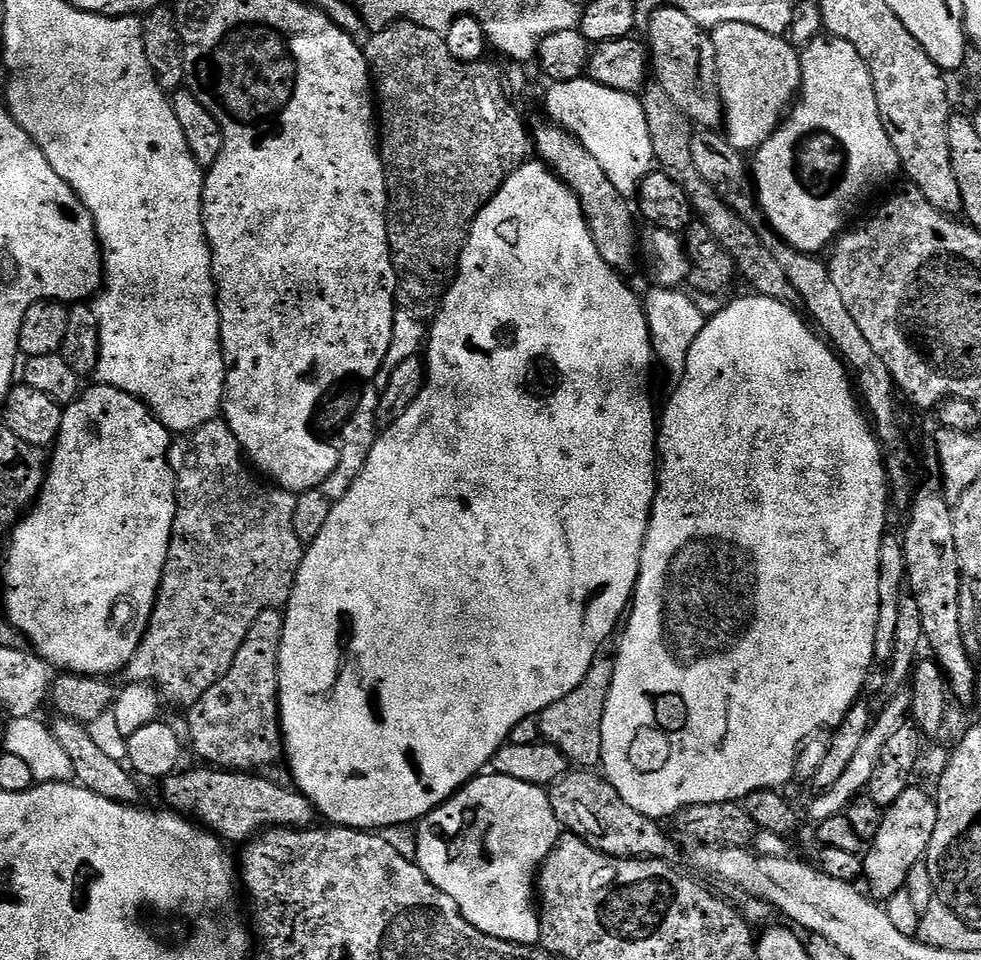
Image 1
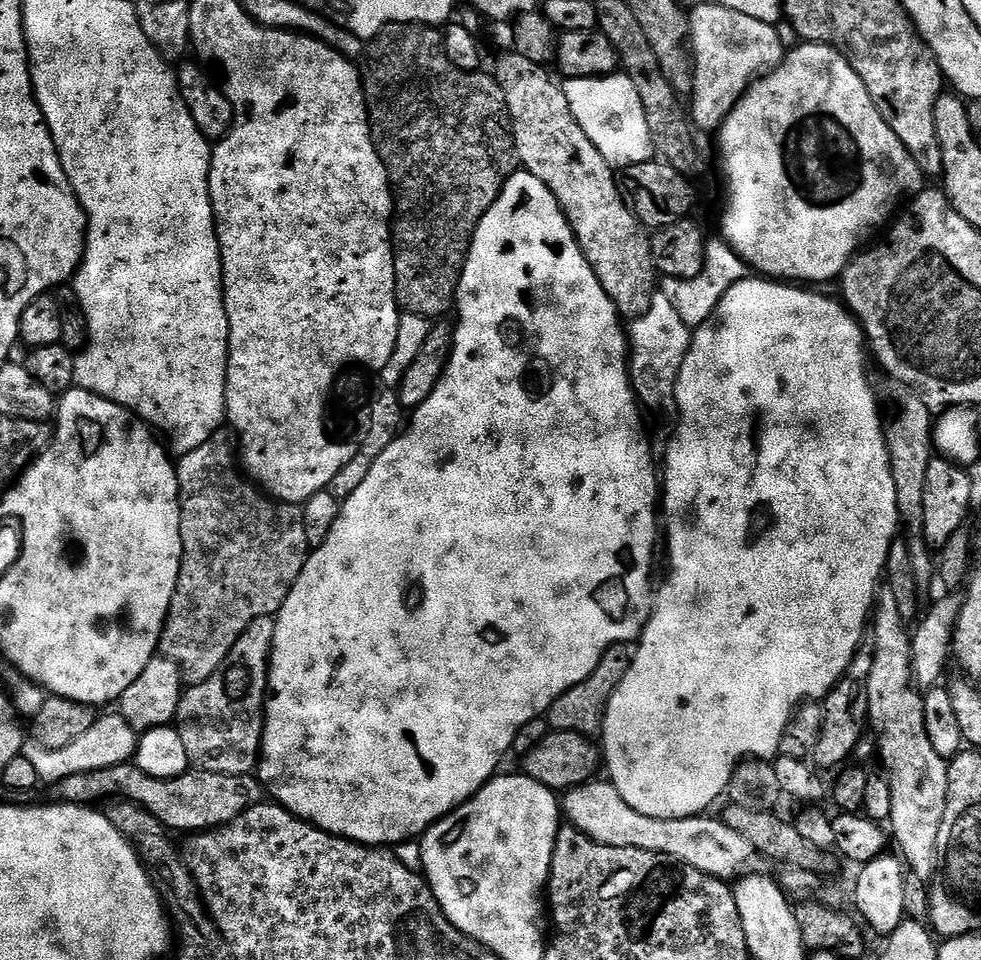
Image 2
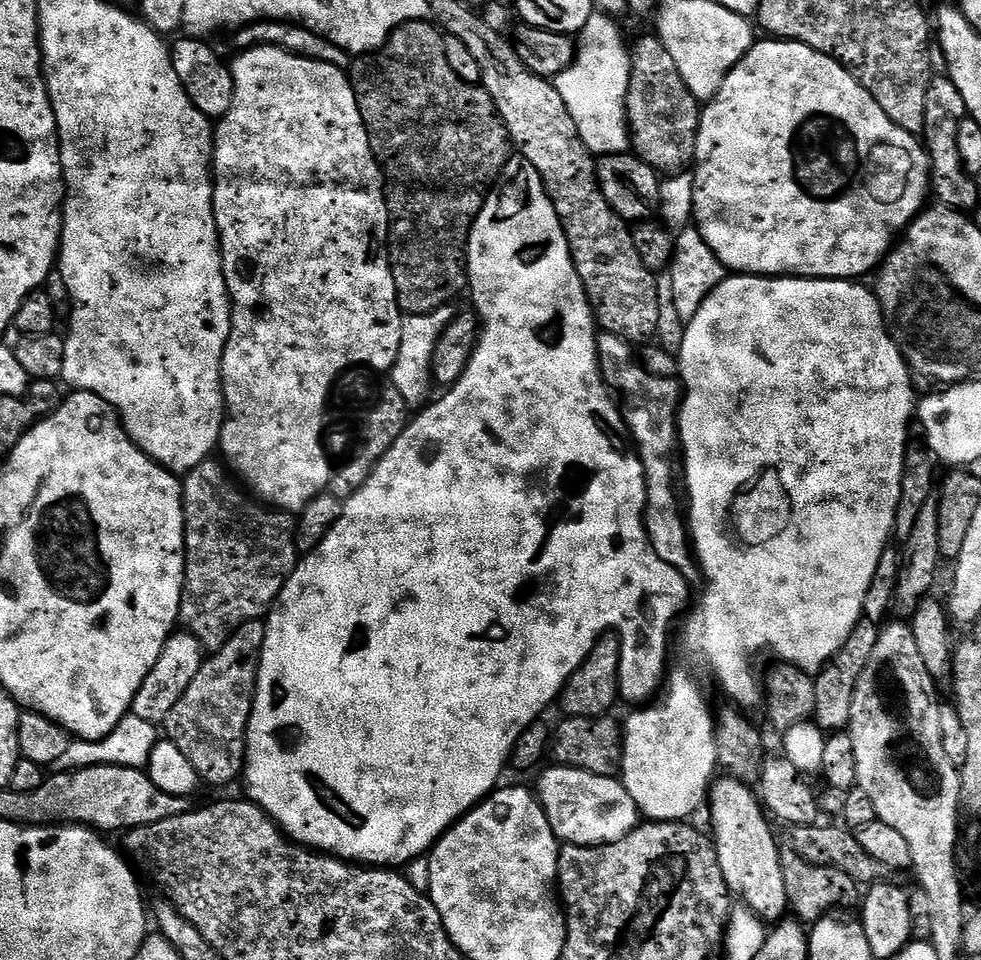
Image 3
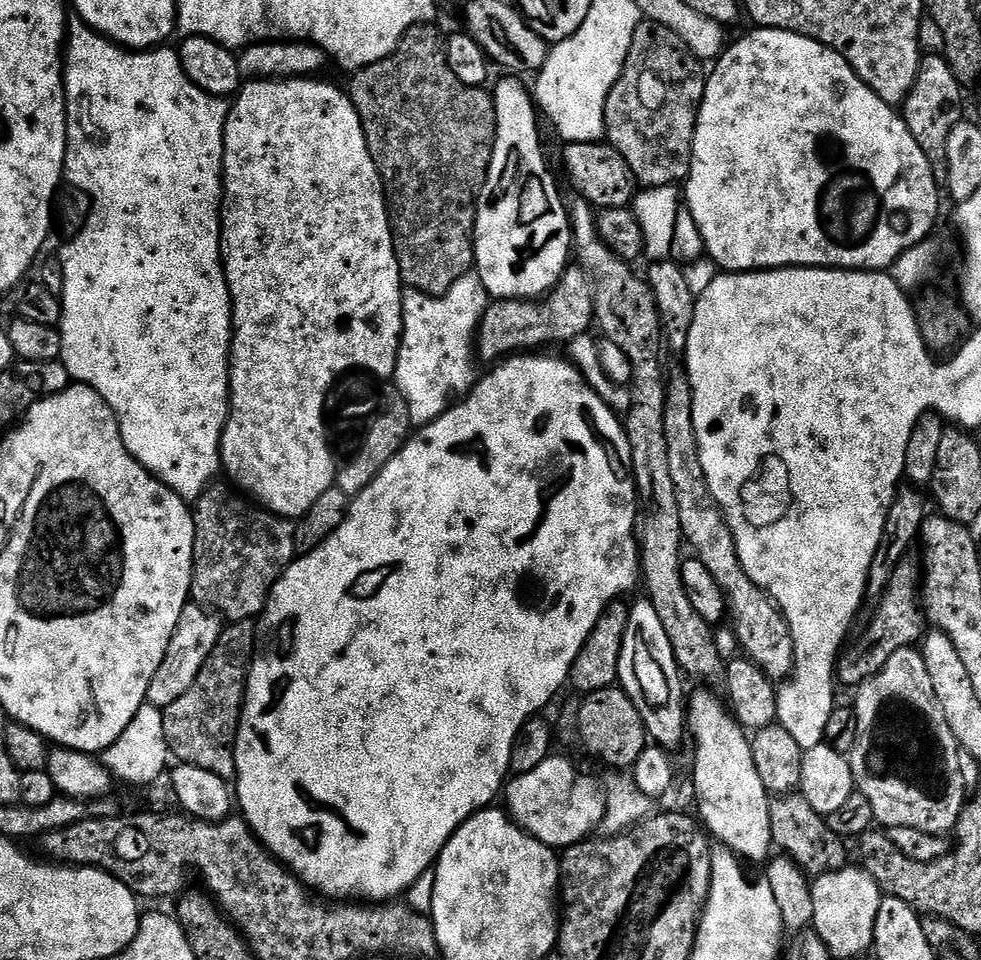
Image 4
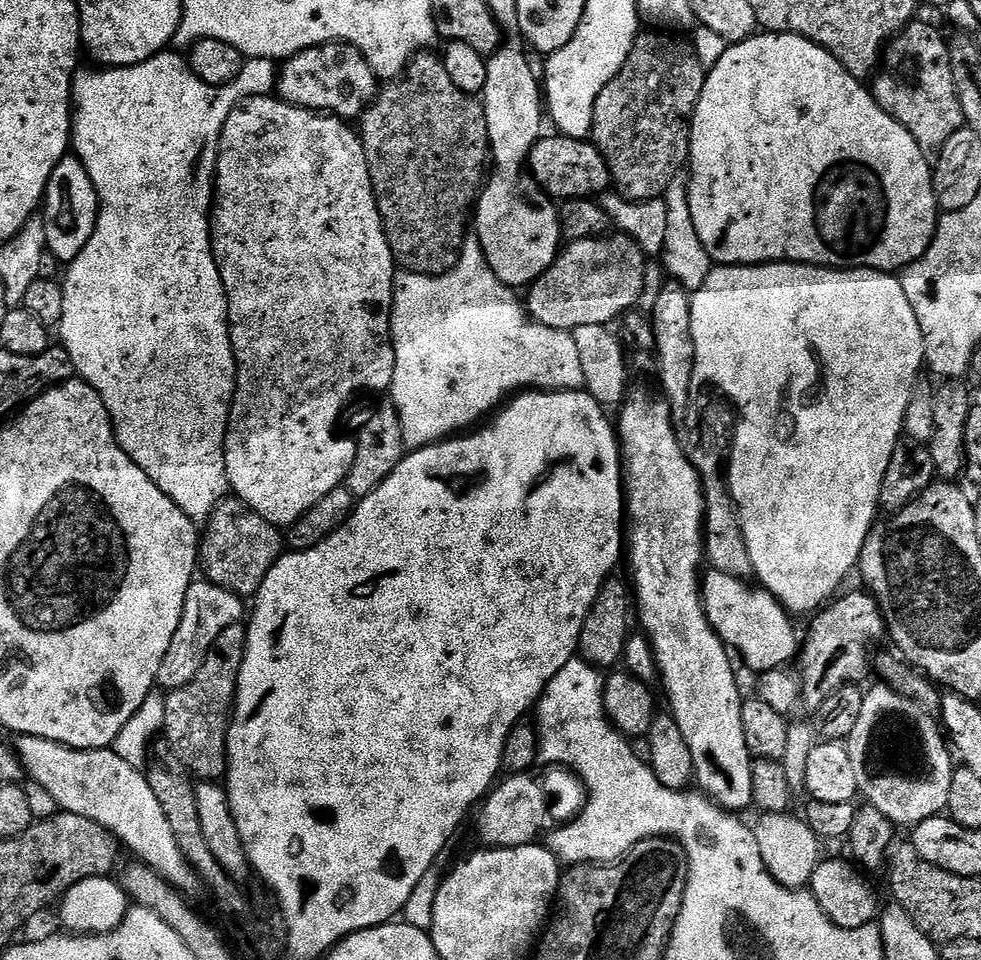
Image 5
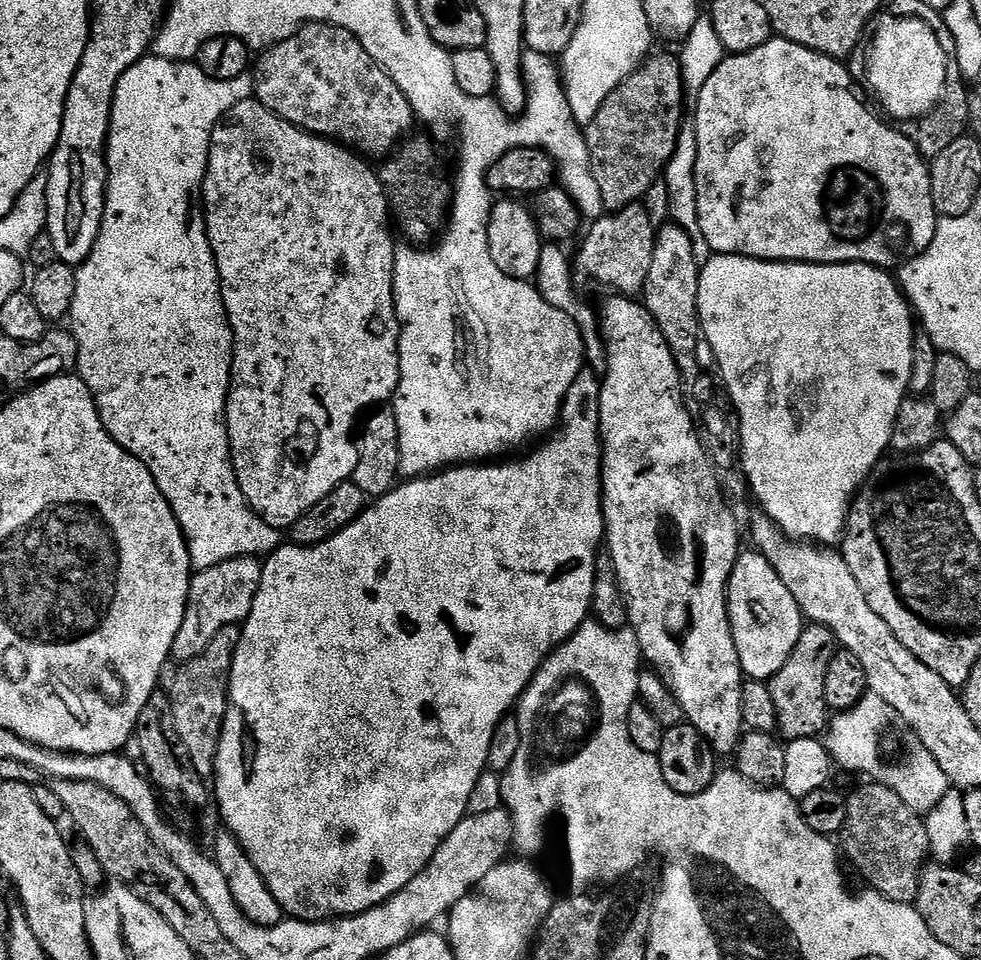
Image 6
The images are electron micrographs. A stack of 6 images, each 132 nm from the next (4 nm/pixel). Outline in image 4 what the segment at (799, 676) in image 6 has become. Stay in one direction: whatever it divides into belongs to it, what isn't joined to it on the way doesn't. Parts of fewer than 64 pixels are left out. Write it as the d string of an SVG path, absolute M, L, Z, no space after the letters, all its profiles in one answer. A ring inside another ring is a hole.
M906 558L896 567L892 581L884 591L882 599L875 605L876 613L868 624L868 629L857 638L856 644L849 643L838 657L838 680L841 685L859 686L868 680L894 654L903 648L910 648L921 643L926 632L926 621L920 607L920 585L922 568L912 558Z

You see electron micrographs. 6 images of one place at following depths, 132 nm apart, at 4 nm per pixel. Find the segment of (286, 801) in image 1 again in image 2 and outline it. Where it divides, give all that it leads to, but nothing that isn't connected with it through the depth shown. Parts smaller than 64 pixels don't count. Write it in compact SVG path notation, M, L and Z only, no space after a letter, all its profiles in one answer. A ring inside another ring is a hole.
M135 762L110 766L102 770L93 772L83 772L82 774L70 774L70 778L62 778L60 783L55 785L54 792L57 792L59 803L62 804L82 804L85 806L99 805L99 800L103 802L111 801L113 798L129 800L154 814L158 822L162 822L173 833L195 834L197 832L208 832L211 828L221 828L226 822L232 822L246 810L250 810L254 805L261 803L265 799L266 789L255 775L235 776L234 774L214 774L210 770L201 768L183 772L178 778L150 778L146 770L142 770Z

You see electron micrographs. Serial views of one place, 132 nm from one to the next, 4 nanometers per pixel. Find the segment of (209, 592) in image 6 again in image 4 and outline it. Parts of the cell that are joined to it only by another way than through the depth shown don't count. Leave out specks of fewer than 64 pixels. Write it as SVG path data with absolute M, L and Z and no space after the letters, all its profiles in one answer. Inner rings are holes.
M189 602L182 610L182 618L178 618L170 646L166 646L166 658L162 658L162 666L158 666L154 679L150 682L147 703L163 710L170 706L170 702L182 698L182 694L186 694L186 690L194 686L198 670L206 666L206 658L210 658L210 650L218 646L218 638L224 633L225 627L225 621L217 613L198 603Z

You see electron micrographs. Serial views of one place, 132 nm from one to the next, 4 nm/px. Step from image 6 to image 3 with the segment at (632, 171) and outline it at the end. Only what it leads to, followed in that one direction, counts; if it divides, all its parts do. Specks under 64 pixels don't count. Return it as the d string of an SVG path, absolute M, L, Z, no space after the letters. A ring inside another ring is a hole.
M655 34L644 36L631 49L632 77L628 87L628 134L635 155L661 174L687 172L696 159L696 139L700 129L701 101L686 90L682 74Z

